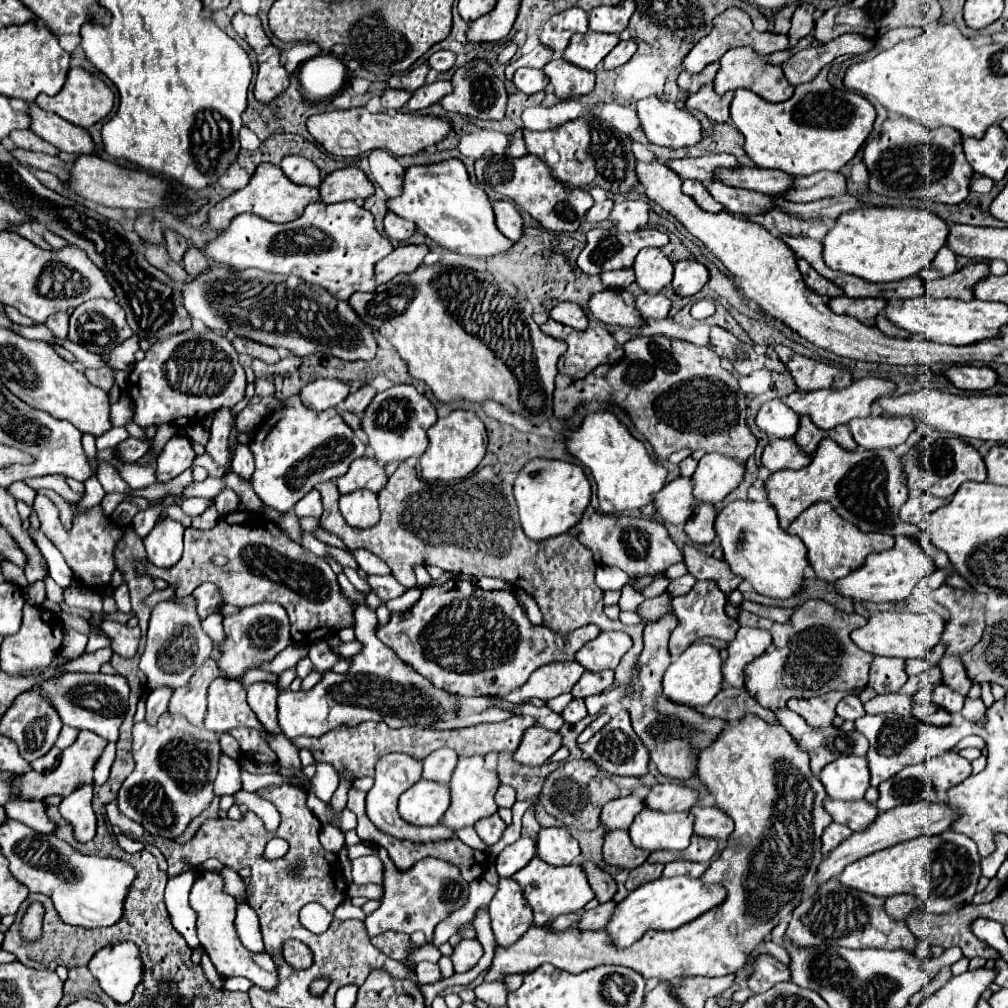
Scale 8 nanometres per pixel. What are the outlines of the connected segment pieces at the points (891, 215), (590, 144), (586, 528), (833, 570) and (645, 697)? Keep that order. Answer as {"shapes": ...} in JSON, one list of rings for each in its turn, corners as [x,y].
{"shapes":[[[[861,207],[837,217],[835,227],[823,239],[823,257],[827,267],[871,283],[899,281],[919,275],[947,243],[947,235],[949,225],[927,209]]],[[[593,113],[567,121],[565,125],[549,131],[523,129],[523,137],[527,151],[543,159],[553,169],[553,175],[569,189],[603,187],[609,193],[621,193],[639,183],[635,173],[635,155],[631,151],[631,137],[607,125]]],[[[589,505],[581,521],[575,527],[571,527],[569,533],[577,537],[585,547],[591,549],[595,563],[615,565],[623,569],[633,581],[641,577],[653,577],[657,573],[663,573],[667,567],[683,561],[683,555],[677,549],[677,545],[671,541],[665,525],[651,519],[643,519],[643,517],[601,515]]],[[[813,503],[813,507],[805,509],[791,525],[791,535],[799,535],[807,545],[807,559],[815,571],[815,575],[827,583],[835,583],[837,579],[847,577],[851,571],[859,569],[869,553],[881,553],[895,545],[891,535],[881,533],[863,533],[853,523],[845,521],[829,503]]],[[[669,611],[665,617],[661,617],[657,623],[649,623],[643,631],[643,651],[633,667],[629,687],[633,689],[629,701],[627,701],[627,711],[631,717],[631,725],[643,745],[649,751],[651,761],[657,765],[657,769],[673,779],[689,779],[695,775],[695,763],[697,763],[697,753],[705,749],[713,739],[721,733],[725,727],[723,719],[709,719],[695,709],[687,705],[673,703],[665,699],[661,679],[667,667],[671,665],[671,655],[667,651],[667,639],[669,631],[673,629],[673,613]]]]}

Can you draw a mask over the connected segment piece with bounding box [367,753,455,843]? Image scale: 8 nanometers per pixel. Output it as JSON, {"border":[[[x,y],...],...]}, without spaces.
{"border":[[[387,753],[385,757],[381,757],[377,761],[377,767],[375,767],[375,785],[367,793],[367,817],[381,831],[385,831],[397,839],[413,839],[413,841],[423,841],[423,843],[425,841],[437,841],[437,839],[453,839],[455,833],[449,831],[447,827],[443,827],[443,825],[439,825],[439,827],[411,825],[411,823],[403,821],[399,811],[397,811],[399,795],[421,779],[421,771],[423,771],[423,763],[415,757],[409,757],[407,753]]]}

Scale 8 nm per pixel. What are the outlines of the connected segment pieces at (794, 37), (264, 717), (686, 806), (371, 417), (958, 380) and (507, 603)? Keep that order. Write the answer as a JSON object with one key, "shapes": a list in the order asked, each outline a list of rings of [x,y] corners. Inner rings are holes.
{"shapes":[[[[801,3],[791,19],[791,31],[789,31],[789,39],[791,43],[797,43],[799,39],[803,39],[805,35],[809,35],[813,31],[815,19],[813,19],[815,7],[811,3]]],[[[255,683],[247,687],[247,703],[269,735],[283,733],[277,723],[277,695],[279,691],[271,683]]],[[[663,783],[655,785],[645,799],[649,809],[657,811],[689,811],[695,807],[705,789],[691,789],[681,783]]],[[[395,385],[383,393],[377,393],[369,411],[363,415],[363,431],[369,437],[369,447],[375,451],[375,459],[385,463],[401,463],[409,457],[421,457],[427,449],[427,429],[437,421],[437,411],[425,395],[419,395],[413,385]]],[[[951,365],[943,371],[947,381],[951,381],[957,389],[977,391],[977,389],[989,389],[997,385],[997,373],[989,367],[977,367],[977,365]]],[[[451,579],[445,585],[439,587],[427,587],[423,589],[419,601],[405,613],[391,613],[389,621],[385,625],[377,625],[377,637],[393,647],[405,663],[409,663],[417,673],[425,675],[435,687],[441,687],[445,691],[465,695],[465,697],[477,697],[477,695],[505,695],[513,691],[515,687],[521,687],[527,683],[529,675],[539,669],[541,665],[547,665],[551,661],[573,661],[573,655],[589,641],[599,635],[599,629],[593,625],[579,627],[577,631],[569,635],[559,635],[550,631],[546,625],[533,627],[527,619],[527,615],[517,605],[511,591],[483,591],[475,587],[471,591],[471,581],[465,579]]]]}

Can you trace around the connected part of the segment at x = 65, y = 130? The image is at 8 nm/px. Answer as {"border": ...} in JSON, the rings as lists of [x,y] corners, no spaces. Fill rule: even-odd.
{"border":[[[37,105],[29,109],[29,115],[33,119],[31,131],[37,133],[47,143],[57,145],[59,151],[75,153],[75,155],[95,155],[95,143],[89,131],[85,131],[83,127],[77,127],[61,119],[55,113],[43,111]]]}

